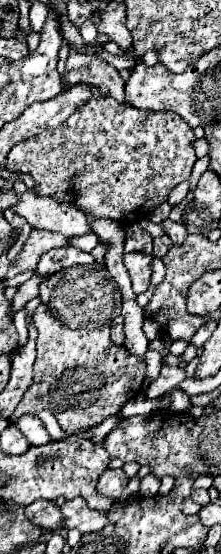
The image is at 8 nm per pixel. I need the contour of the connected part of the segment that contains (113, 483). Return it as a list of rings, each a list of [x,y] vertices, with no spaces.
[[[106,469],[100,479],[98,479],[98,493],[102,493],[104,497],[110,497],[110,499],[118,499],[122,495],[122,491],[126,489],[128,485],[128,477],[124,475],[122,469]]]

